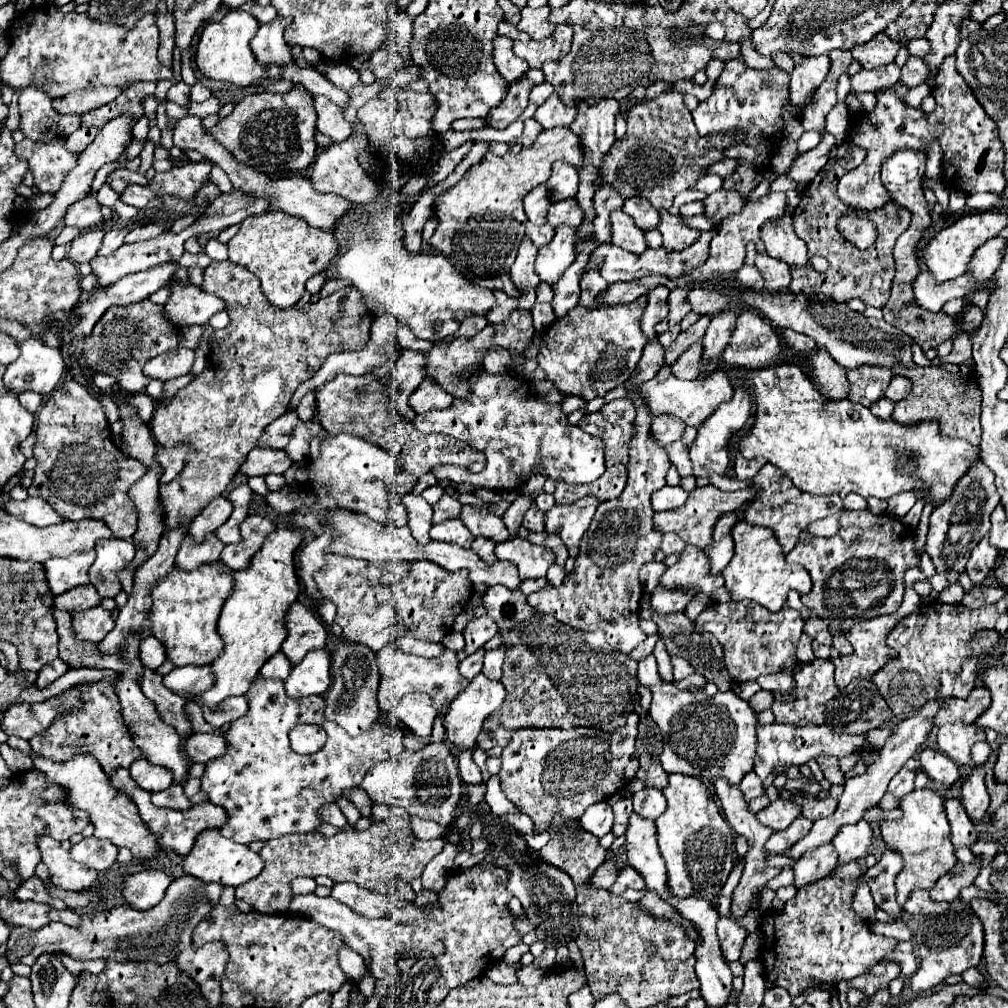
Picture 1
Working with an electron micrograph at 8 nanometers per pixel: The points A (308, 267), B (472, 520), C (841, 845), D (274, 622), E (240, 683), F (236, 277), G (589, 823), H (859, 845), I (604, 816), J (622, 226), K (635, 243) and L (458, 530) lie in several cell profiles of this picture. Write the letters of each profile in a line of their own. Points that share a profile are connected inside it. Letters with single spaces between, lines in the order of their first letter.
A
B
C H
D E
F
G I
J K
L

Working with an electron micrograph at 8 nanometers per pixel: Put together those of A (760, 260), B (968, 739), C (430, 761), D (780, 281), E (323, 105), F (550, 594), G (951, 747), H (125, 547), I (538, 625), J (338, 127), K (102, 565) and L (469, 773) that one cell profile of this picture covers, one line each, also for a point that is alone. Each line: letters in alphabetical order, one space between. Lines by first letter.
A D
B G
C
E J
F
H K
I
L

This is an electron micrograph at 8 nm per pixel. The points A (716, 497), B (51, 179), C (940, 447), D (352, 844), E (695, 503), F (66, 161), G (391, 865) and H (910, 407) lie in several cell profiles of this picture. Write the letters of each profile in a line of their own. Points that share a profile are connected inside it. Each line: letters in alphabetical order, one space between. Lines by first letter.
A E
B F
C
D G
H

